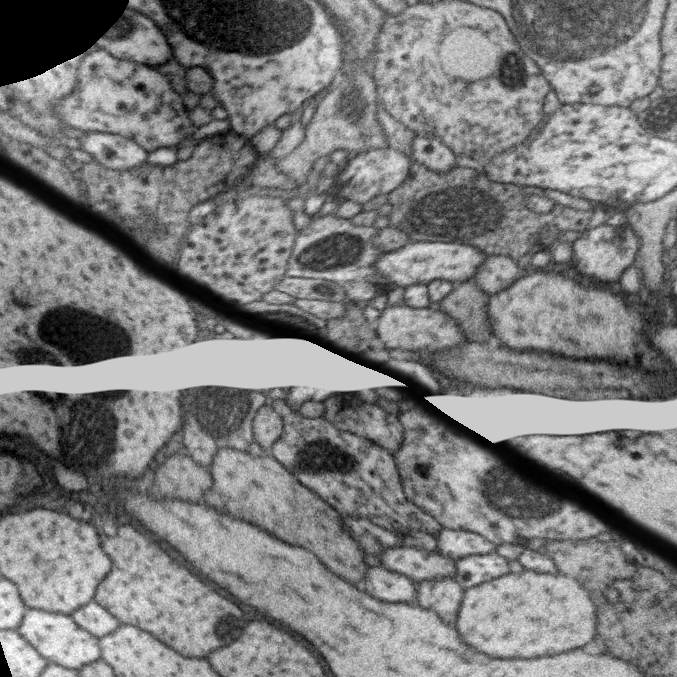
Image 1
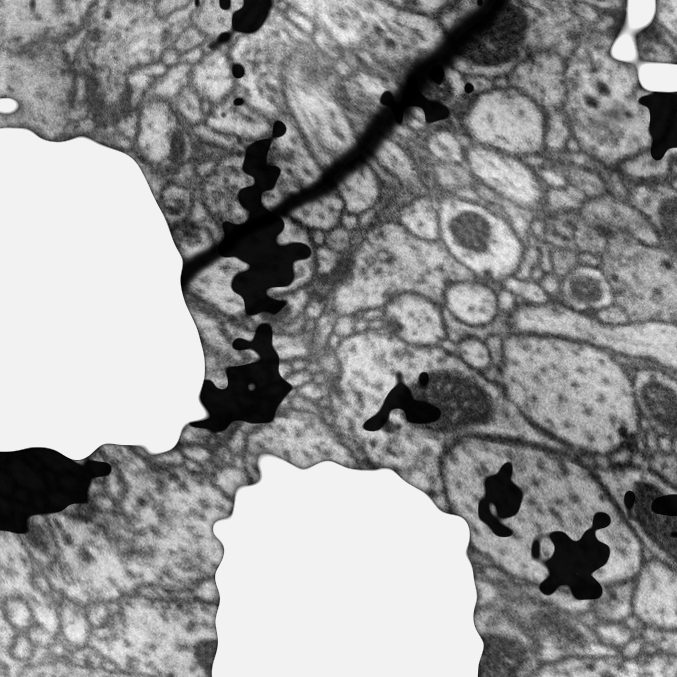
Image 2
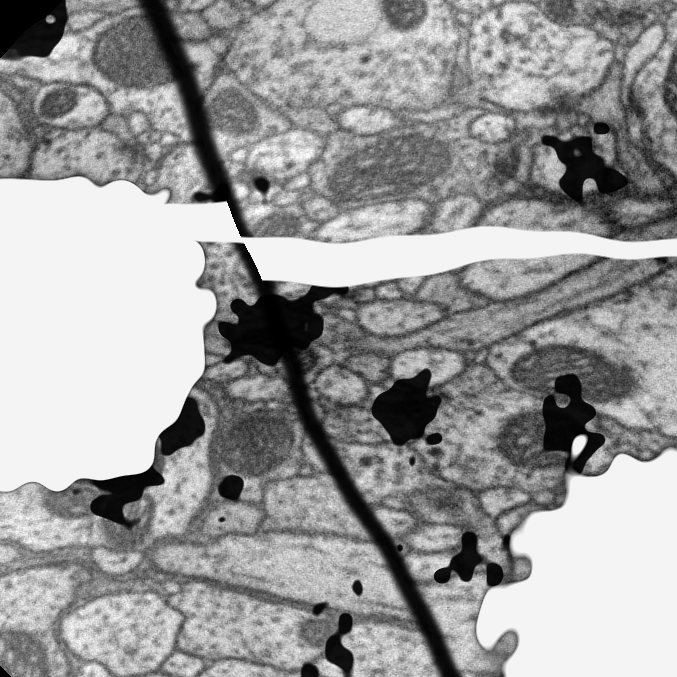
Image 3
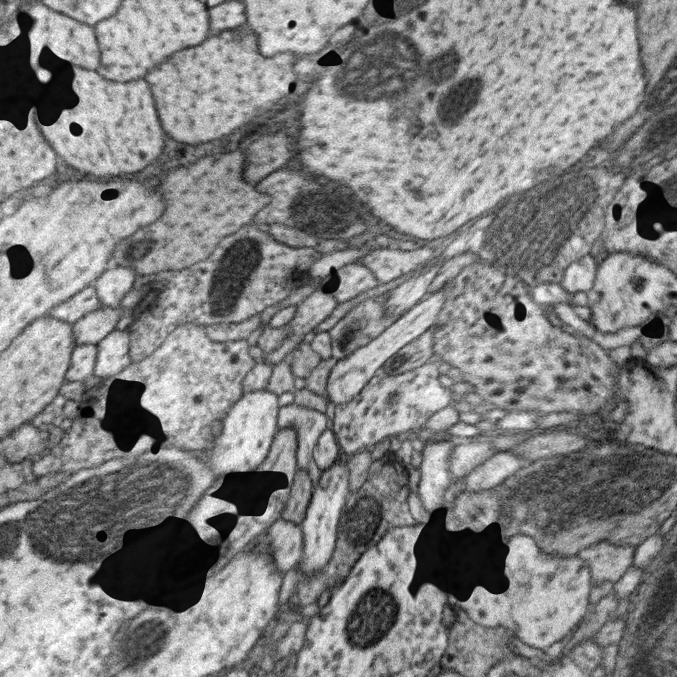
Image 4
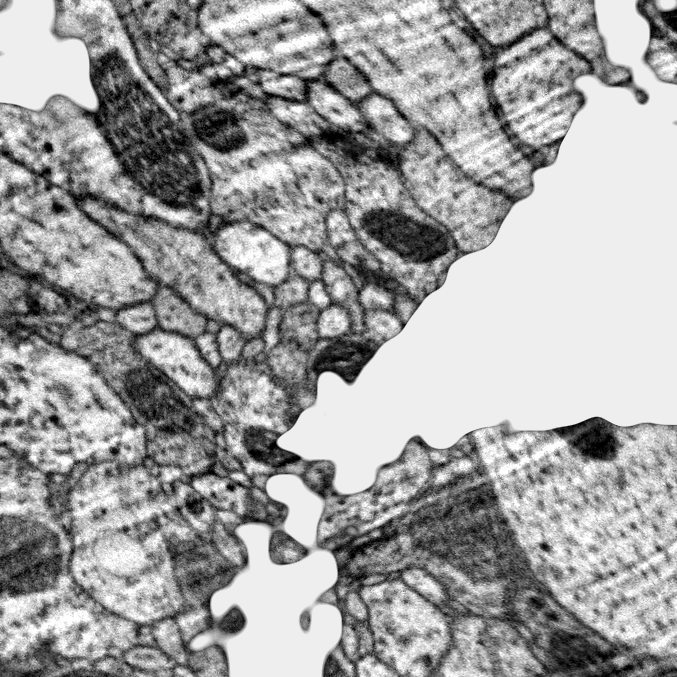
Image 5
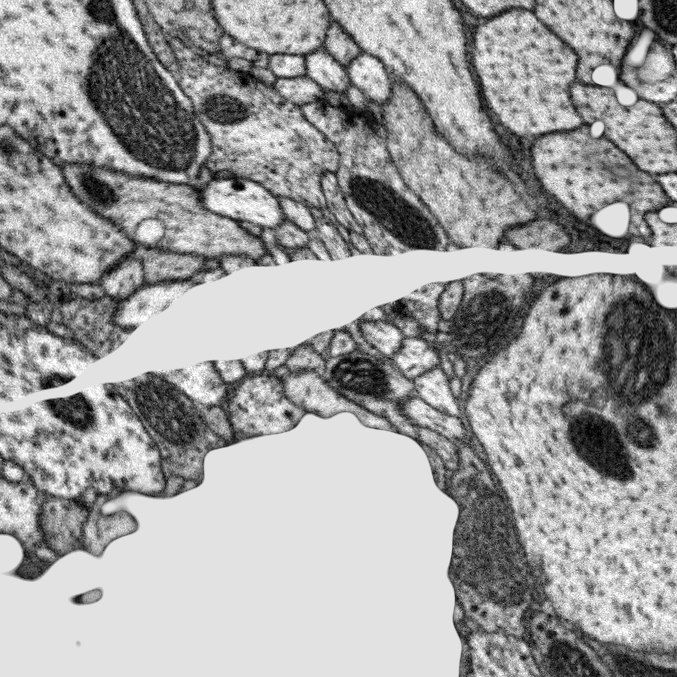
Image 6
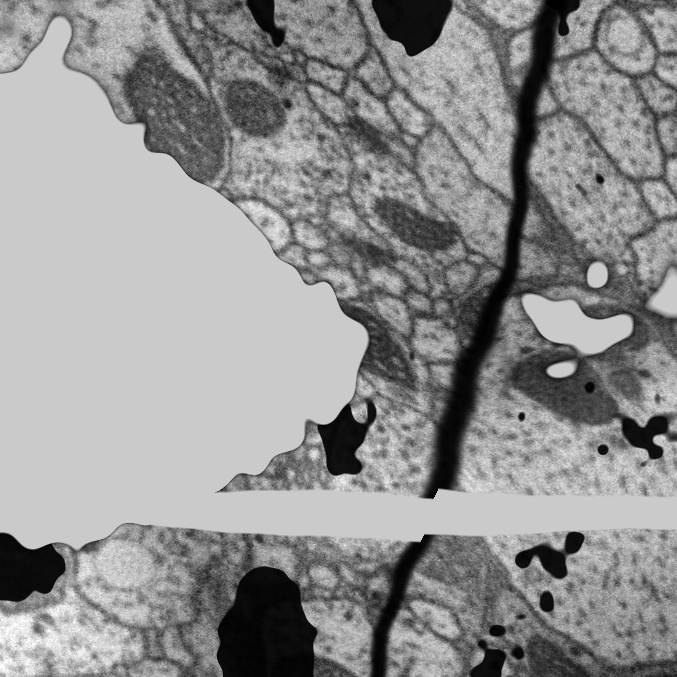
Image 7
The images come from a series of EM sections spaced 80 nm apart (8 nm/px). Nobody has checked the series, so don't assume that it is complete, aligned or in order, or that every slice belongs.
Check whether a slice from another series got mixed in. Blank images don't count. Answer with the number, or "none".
2

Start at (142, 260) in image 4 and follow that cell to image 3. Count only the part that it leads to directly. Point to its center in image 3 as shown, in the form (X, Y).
(329, 502)

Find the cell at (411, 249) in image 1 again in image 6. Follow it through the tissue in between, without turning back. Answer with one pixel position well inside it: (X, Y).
(194, 373)

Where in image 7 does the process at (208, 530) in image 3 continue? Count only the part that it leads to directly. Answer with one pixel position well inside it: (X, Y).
(525, 262)

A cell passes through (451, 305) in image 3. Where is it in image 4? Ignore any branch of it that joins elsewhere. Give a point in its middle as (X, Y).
(295, 506)

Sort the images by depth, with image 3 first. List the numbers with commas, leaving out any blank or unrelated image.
3, 1, 7, 5, 6, 4

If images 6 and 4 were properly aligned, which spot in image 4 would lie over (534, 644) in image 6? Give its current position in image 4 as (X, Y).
(631, 173)

